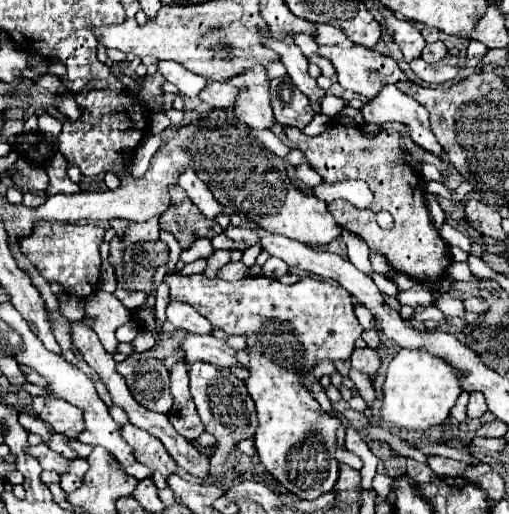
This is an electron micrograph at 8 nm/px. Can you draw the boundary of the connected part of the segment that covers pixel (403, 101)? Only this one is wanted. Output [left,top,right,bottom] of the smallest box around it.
[360,85,448,161]

